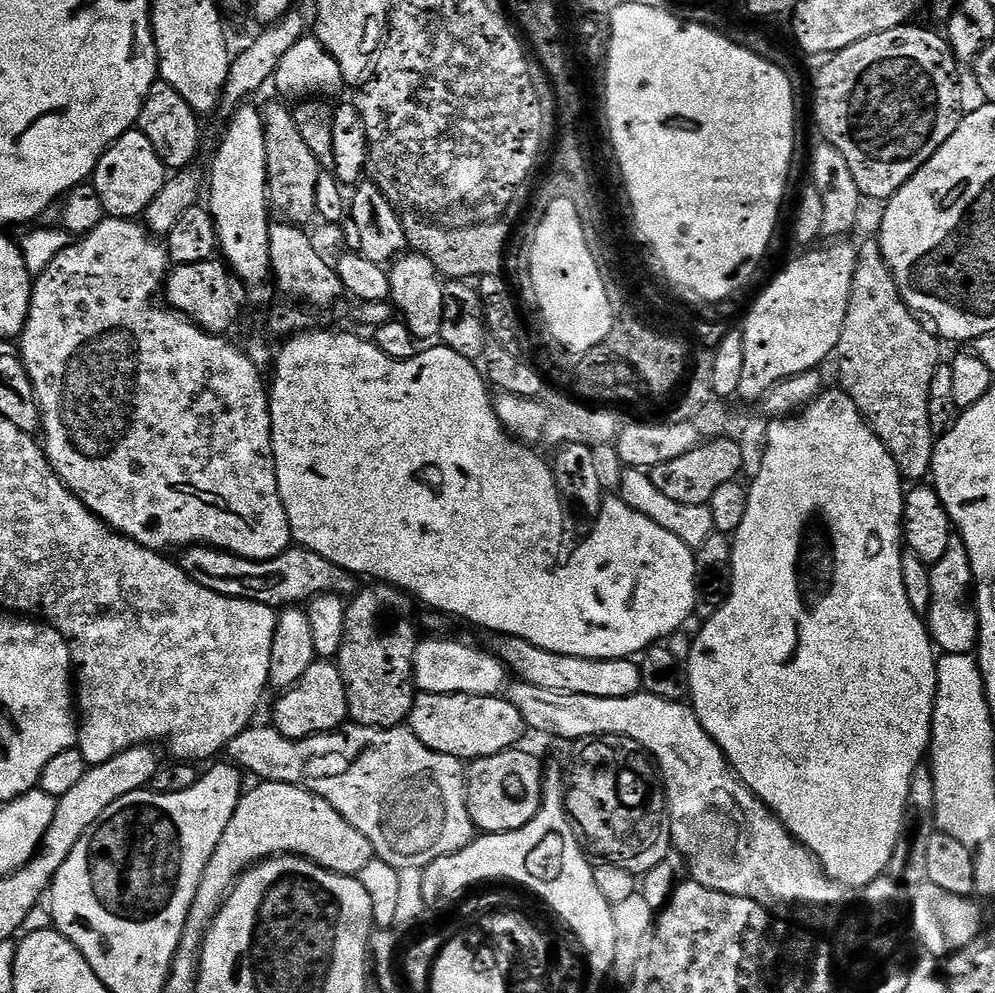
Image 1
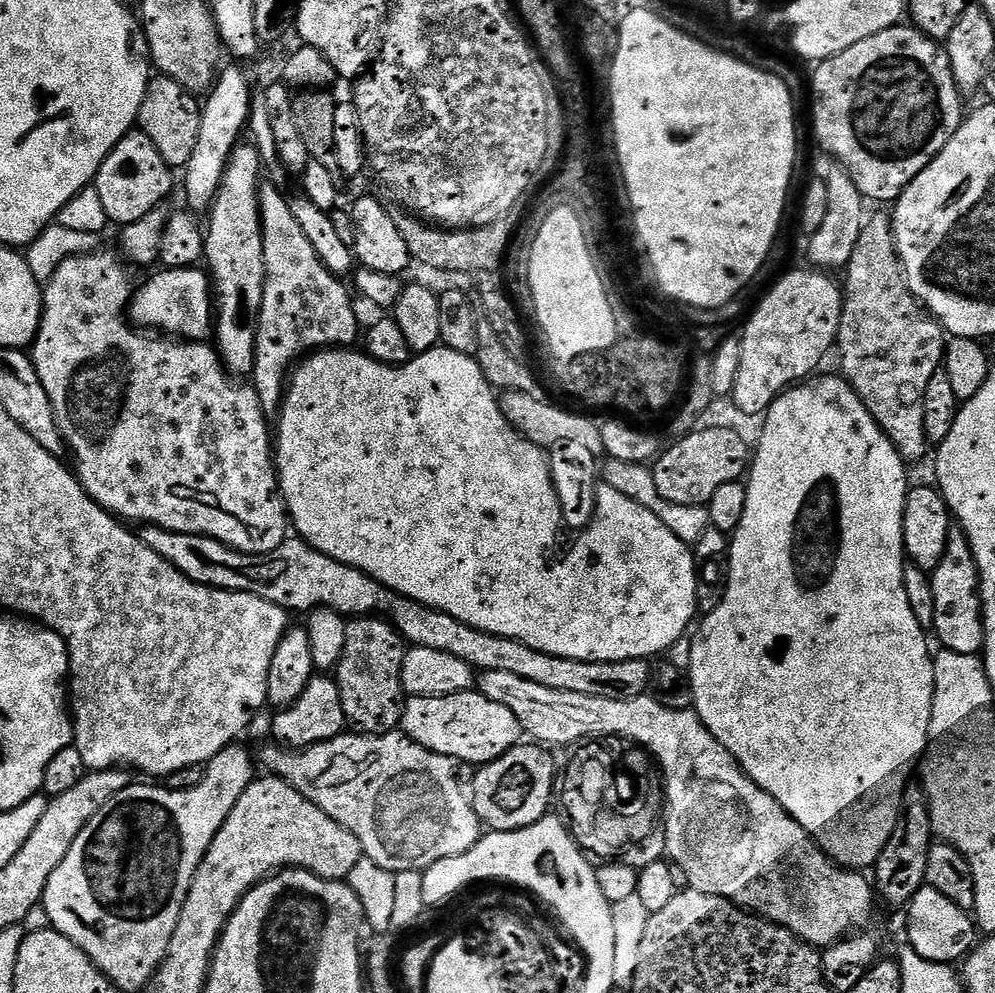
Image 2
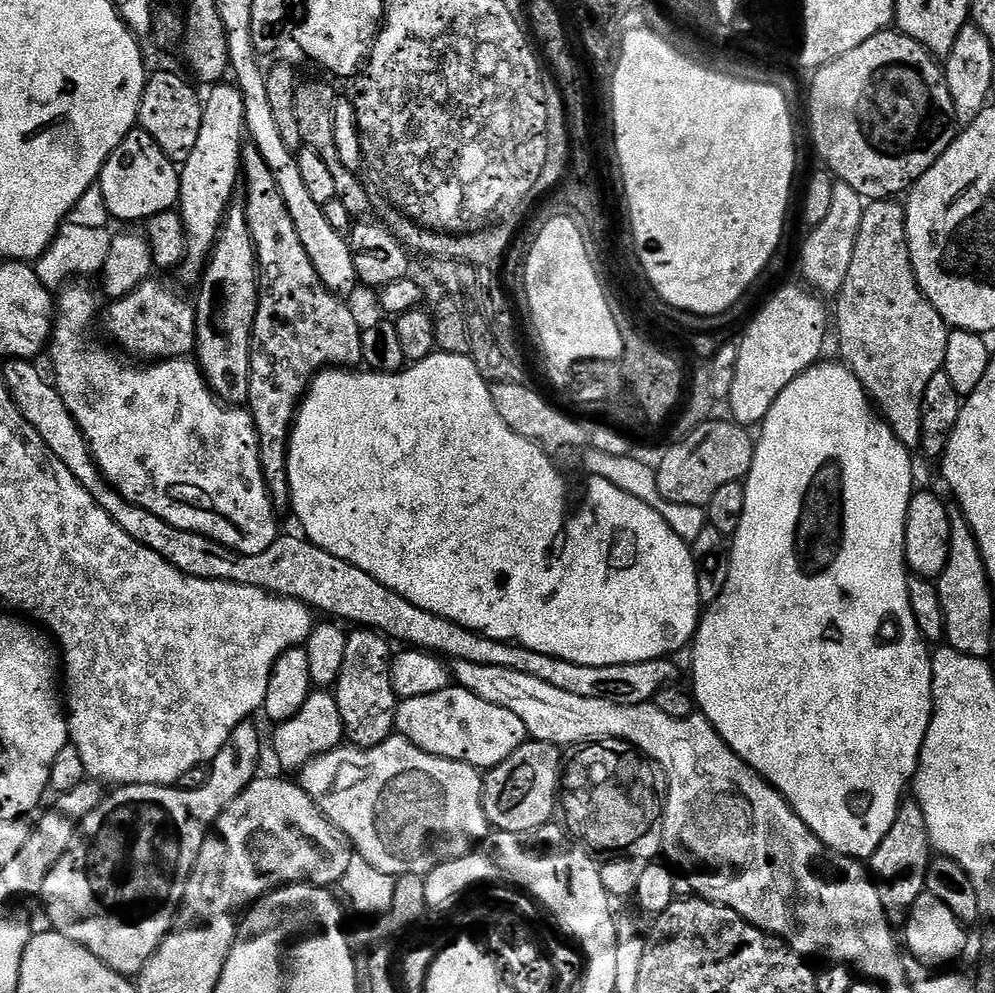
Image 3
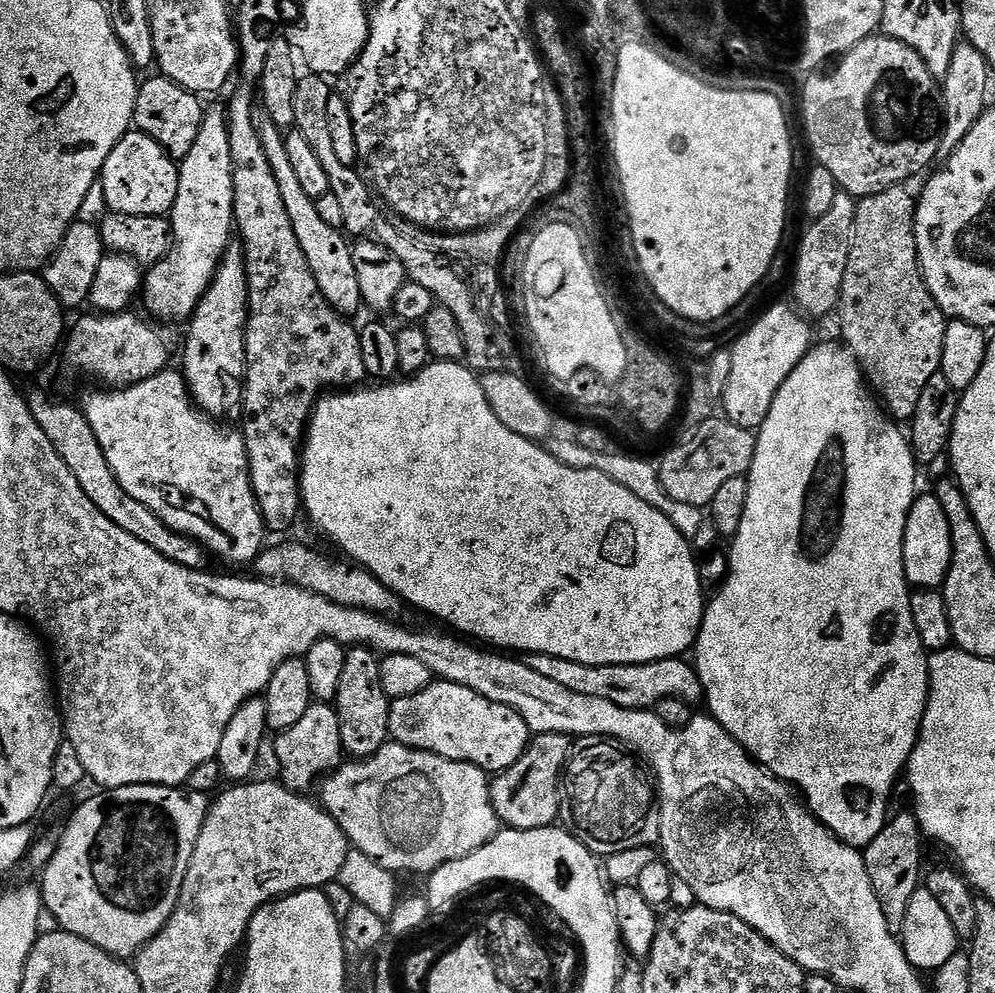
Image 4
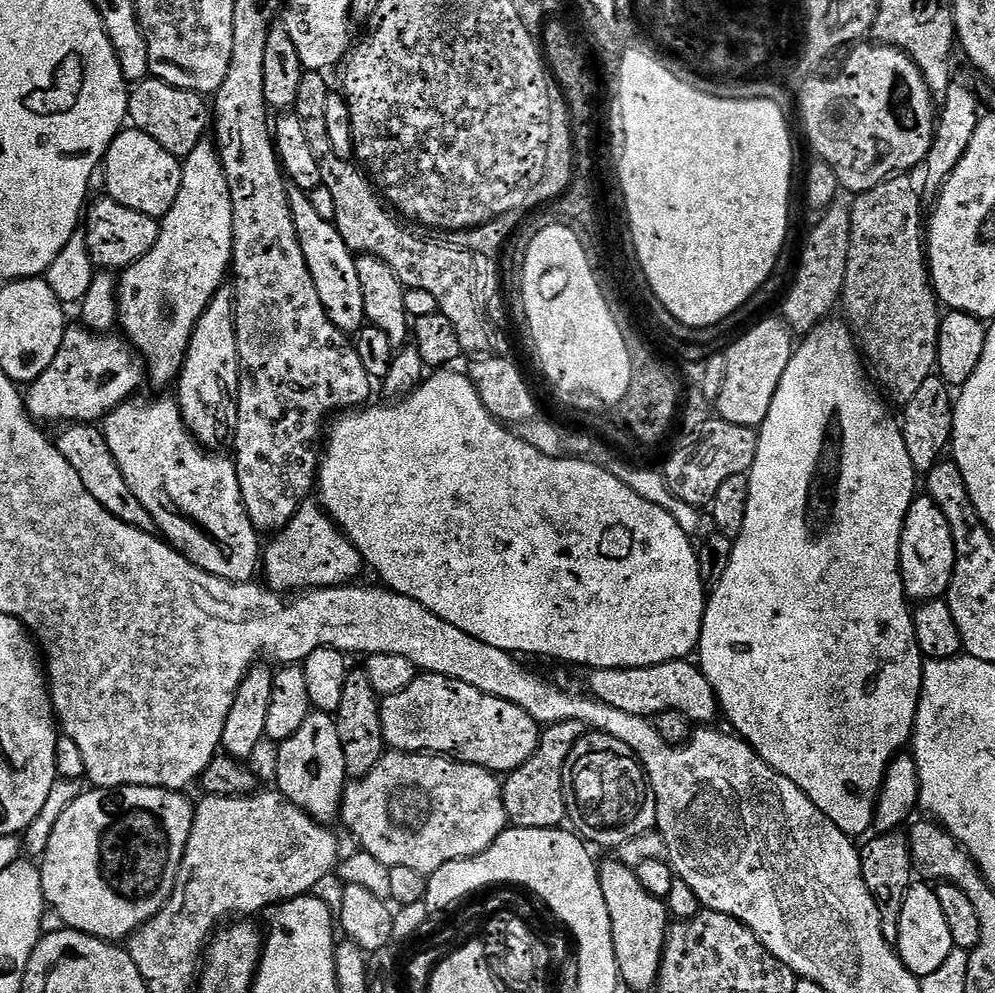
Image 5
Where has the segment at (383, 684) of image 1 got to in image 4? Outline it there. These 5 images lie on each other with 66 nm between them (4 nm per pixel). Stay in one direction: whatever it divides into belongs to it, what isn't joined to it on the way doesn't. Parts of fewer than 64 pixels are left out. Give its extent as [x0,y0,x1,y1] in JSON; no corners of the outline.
[334,646,390,760]

